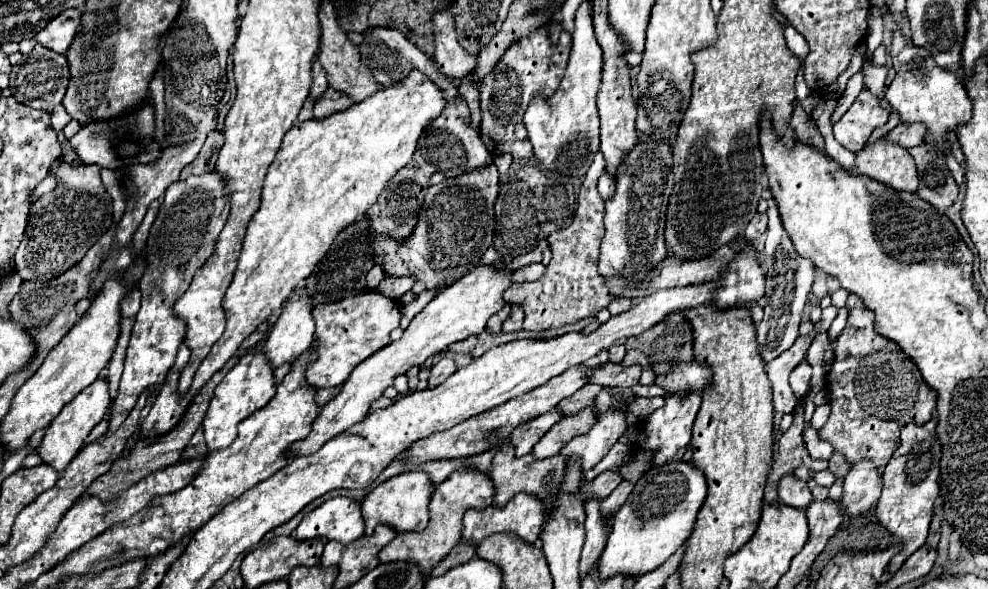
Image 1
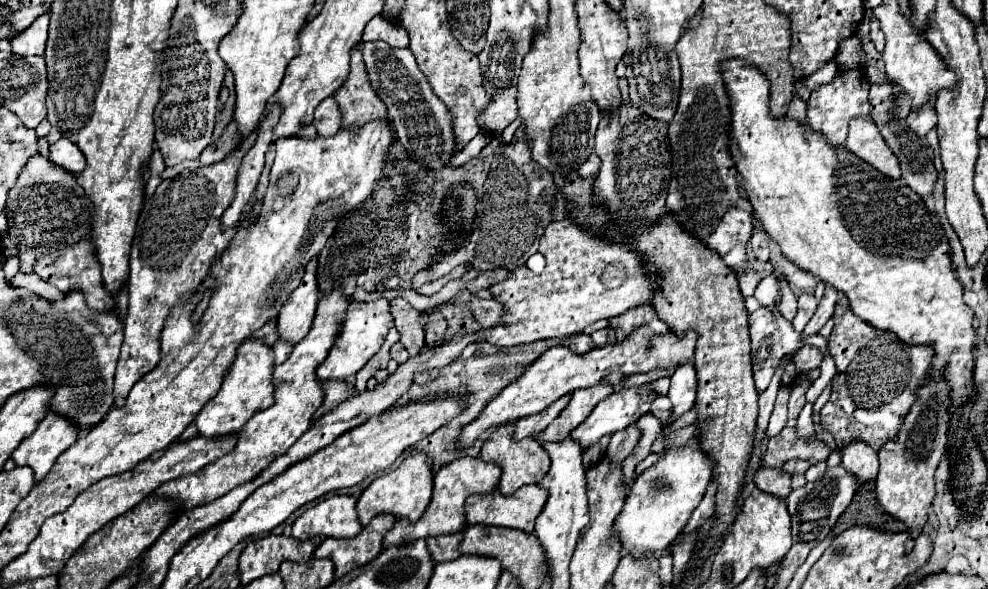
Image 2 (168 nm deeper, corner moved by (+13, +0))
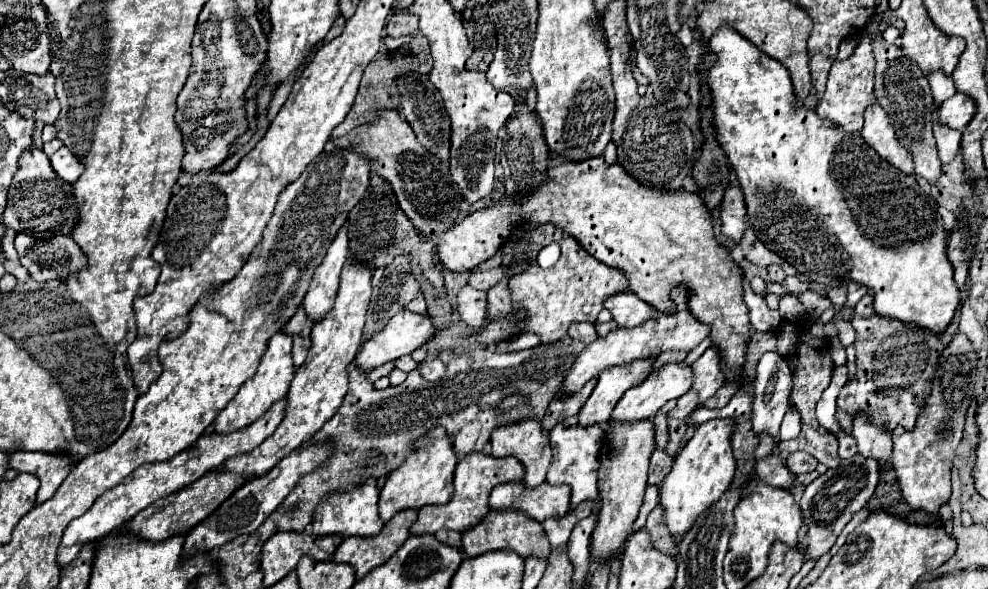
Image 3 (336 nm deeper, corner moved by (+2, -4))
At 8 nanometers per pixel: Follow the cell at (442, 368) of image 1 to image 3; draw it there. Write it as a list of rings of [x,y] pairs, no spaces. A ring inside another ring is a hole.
[[[440,359],[426,361],[426,363],[422,363],[418,369],[420,369],[420,375],[422,375],[426,381],[436,381],[436,379],[440,379],[440,377],[444,375],[444,371],[446,371],[446,367],[444,367],[444,363],[442,363]]]

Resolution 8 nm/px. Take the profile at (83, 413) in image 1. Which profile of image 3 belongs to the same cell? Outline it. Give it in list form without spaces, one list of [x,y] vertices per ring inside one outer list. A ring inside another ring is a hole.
[[[16,451],[10,453],[8,469],[14,469],[18,473],[34,473],[40,479],[40,489],[36,503],[48,501],[56,489],[62,485],[62,481],[68,477],[72,469],[72,459],[62,457],[62,455],[46,455],[46,453],[26,453],[26,451]]]

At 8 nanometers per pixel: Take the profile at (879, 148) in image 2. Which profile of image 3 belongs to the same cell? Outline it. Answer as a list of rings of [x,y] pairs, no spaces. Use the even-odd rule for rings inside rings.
[[[878,103],[868,105],[868,109],[864,111],[864,127],[860,133],[862,133],[864,141],[872,149],[876,149],[876,153],[882,159],[886,159],[890,165],[904,171],[906,175],[912,173],[912,169],[914,169],[912,155],[908,153],[908,149],[904,149],[900,145],[896,131],[890,125],[888,113],[884,113],[884,109],[880,109]]]

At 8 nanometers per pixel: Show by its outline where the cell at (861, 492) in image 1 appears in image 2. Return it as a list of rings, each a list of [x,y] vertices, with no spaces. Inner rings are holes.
[[[851,443],[843,449],[843,467],[853,473],[859,483],[873,483],[877,477],[877,453],[867,443]]]

